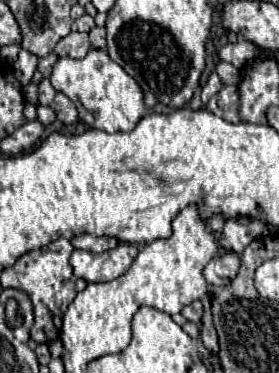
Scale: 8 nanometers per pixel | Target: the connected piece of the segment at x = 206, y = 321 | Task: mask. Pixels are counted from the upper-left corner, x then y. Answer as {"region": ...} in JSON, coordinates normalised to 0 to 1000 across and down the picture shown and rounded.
{"region":[[[728,802],[728,850],[720,850],[720,914],[728,914],[728,925],[735,925],[749,941],[771,941],[771,946],[778,946],[785,925],[778,925],[778,893],[771,893],[763,855],[756,855],[756,807],[749,807],[749,802]]]}

